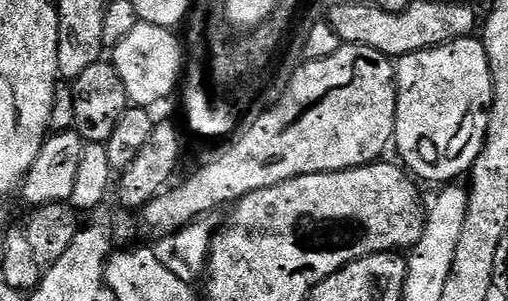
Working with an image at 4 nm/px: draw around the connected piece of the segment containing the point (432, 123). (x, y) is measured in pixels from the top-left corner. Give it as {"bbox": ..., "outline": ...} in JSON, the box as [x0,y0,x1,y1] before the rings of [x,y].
{"bbox":[392,48,474,182],"outline":[[[452,48],[420,50],[397,58],[395,64],[398,66],[394,69],[394,89],[392,85],[394,149],[402,169],[419,182],[450,181],[448,173],[453,169],[458,136],[474,101],[470,94],[470,73]]]}

